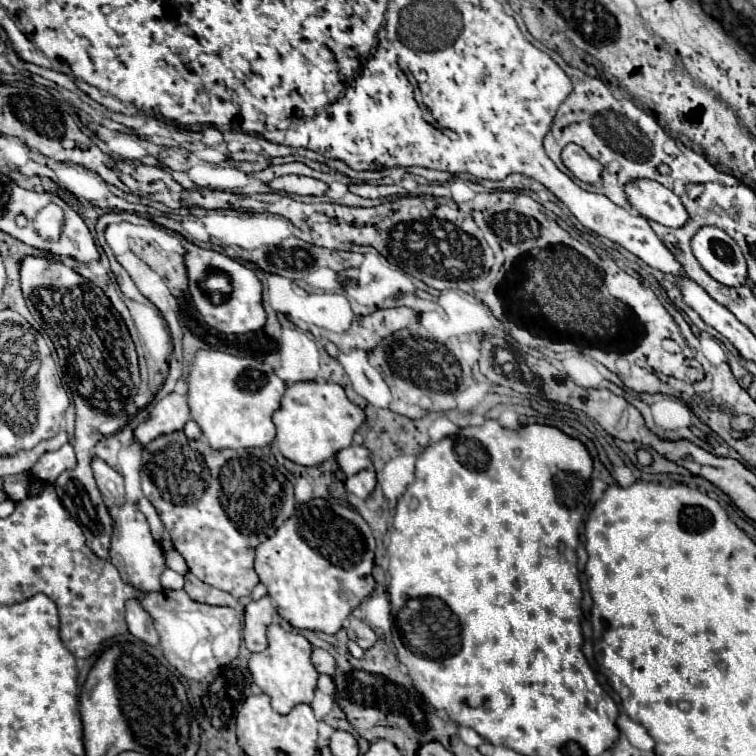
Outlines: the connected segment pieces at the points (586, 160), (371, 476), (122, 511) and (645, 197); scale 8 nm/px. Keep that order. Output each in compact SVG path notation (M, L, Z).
M570 143L562 151L562 161L566 169L584 183L598 183L602 179L602 163L590 157L580 145Z
M370 467L366 471L360 471L358 475L352 475L346 479L346 491L354 493L358 499L366 499L374 487L376 487L376 471Z
M122 505L110 507L110 515L114 519L114 533L112 533L112 547L110 547L110 561L118 567L122 579L142 591L160 591L160 573L166 569L164 565L164 551L152 539L146 517L138 511L136 505Z
M636 179L626 185L626 195L634 209L640 211L650 221L666 227L684 227L688 221L688 211L680 197L652 179Z

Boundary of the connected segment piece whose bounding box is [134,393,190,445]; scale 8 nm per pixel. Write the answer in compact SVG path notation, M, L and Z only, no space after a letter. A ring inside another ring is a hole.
M170 393L152 407L148 419L136 427L134 437L146 445L152 439L156 439L158 435L182 429L184 423L188 421L188 417L190 417L188 397Z

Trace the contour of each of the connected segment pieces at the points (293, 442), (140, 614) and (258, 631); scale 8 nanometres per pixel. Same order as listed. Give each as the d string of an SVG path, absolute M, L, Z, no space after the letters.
M300 381L286 387L280 409L274 411L276 447L280 453L298 465L318 465L334 457L340 449L352 445L354 431L364 423L366 413L354 405L344 389L328 381Z
M128 601L126 603L126 623L130 633L142 641L148 643L152 647L158 645L158 633L154 629L154 623L150 619L150 615L138 605L138 601Z
M262 597L258 601L250 601L246 605L246 619L244 619L244 643L248 651L264 651L268 645L266 629L272 623L274 605L270 597Z

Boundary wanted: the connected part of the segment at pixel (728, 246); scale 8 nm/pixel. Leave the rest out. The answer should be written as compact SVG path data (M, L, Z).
M702 227L692 237L692 251L708 275L722 285L740 287L748 283L746 259L738 243L720 227Z

